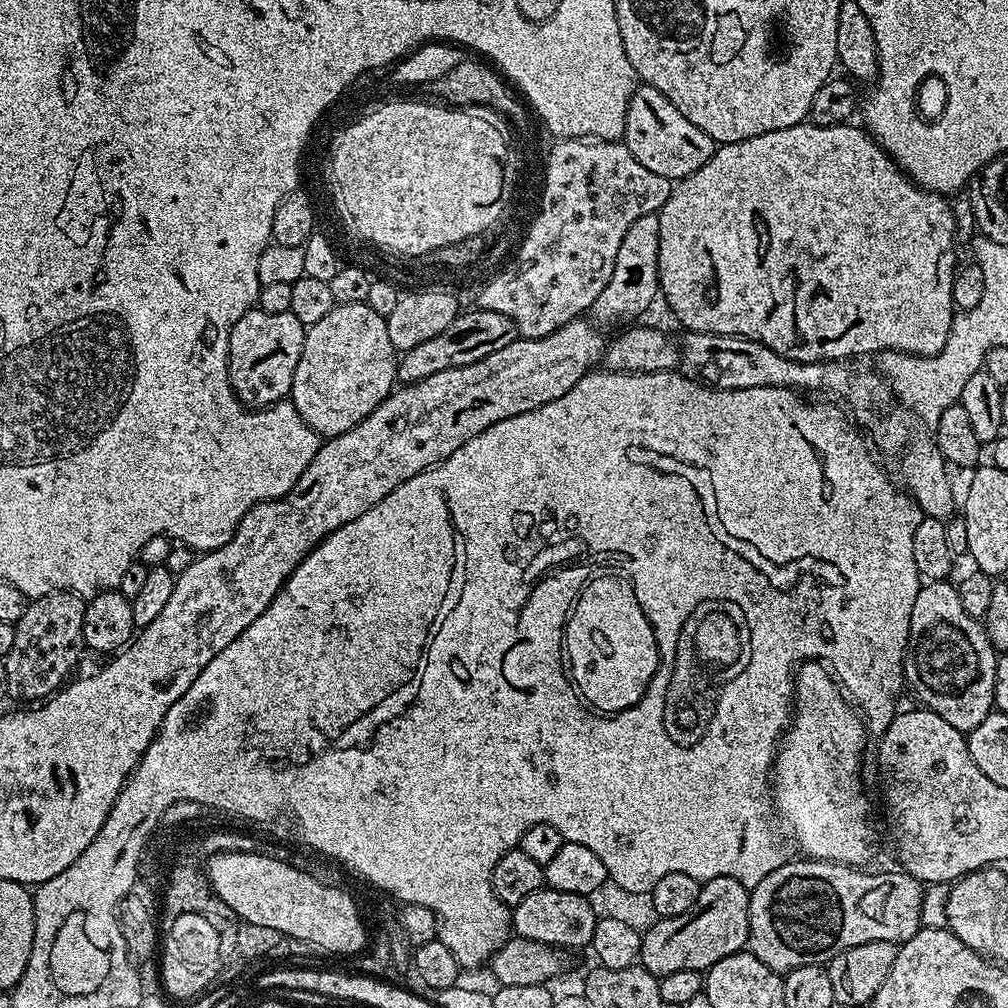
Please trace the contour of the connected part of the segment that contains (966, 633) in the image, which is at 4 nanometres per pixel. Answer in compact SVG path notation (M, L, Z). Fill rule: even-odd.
M929 580L918 590L918 598L914 598L914 610L910 610L910 634L908 635L908 650L904 654L904 678L907 687L912 687L912 692L917 696L919 703L923 707L928 708L931 712L937 712L942 718L946 718L946 722L950 722L950 726L954 726L959 732L965 734L974 730L974 726L978 726L978 722L982 722L982 718L986 718L994 710L994 670L996 669L996 657L998 653L993 648L990 638L984 633L984 625L977 617L966 614L966 610L962 610L962 598L960 597L960 589L955 583L948 580Z

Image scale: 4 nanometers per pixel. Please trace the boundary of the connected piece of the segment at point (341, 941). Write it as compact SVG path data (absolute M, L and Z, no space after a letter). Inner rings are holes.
M218 852L207 857L206 875L212 891L238 918L246 922L254 922L254 926L270 926L270 930L278 930L281 937L304 939L313 943L321 953L337 952L340 956L352 956L363 953L370 940L370 932L364 929L364 920L360 917L360 908L356 900L343 887L323 885L321 881L311 877L306 871L295 868L286 861L278 861L272 857L260 856L248 852Z

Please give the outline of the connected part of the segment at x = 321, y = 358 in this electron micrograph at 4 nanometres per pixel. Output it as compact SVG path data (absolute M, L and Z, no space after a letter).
M366 303L344 305L337 304L326 314L326 318L307 325L304 334L302 354L294 370L294 382L290 399L302 422L310 426L317 436L327 438L337 436L362 422L379 406L384 399L392 395L396 378L398 353L390 342L390 330L387 319L380 317Z

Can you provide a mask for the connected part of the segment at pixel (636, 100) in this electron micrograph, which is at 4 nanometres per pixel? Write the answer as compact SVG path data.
M645 84L631 96L622 140L642 166L673 182L700 170L716 149L715 141L705 131L699 130L660 91Z

